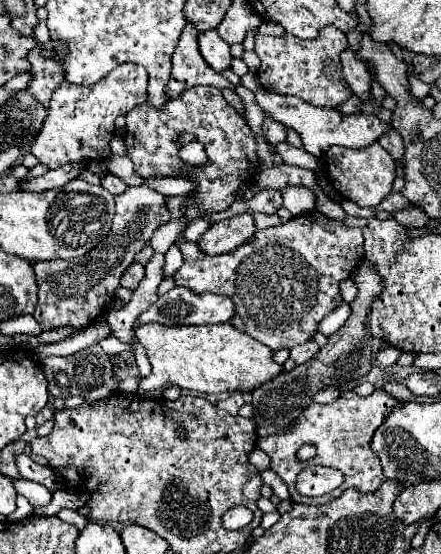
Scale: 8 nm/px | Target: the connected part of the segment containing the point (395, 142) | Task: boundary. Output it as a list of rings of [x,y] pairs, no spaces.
[[[389,129],[389,133],[379,139],[379,143],[391,153],[391,157],[393,157],[395,161],[401,161],[401,163],[405,161],[405,159],[403,159],[403,153],[405,153],[403,139],[401,139],[401,135],[399,135],[395,129]]]

